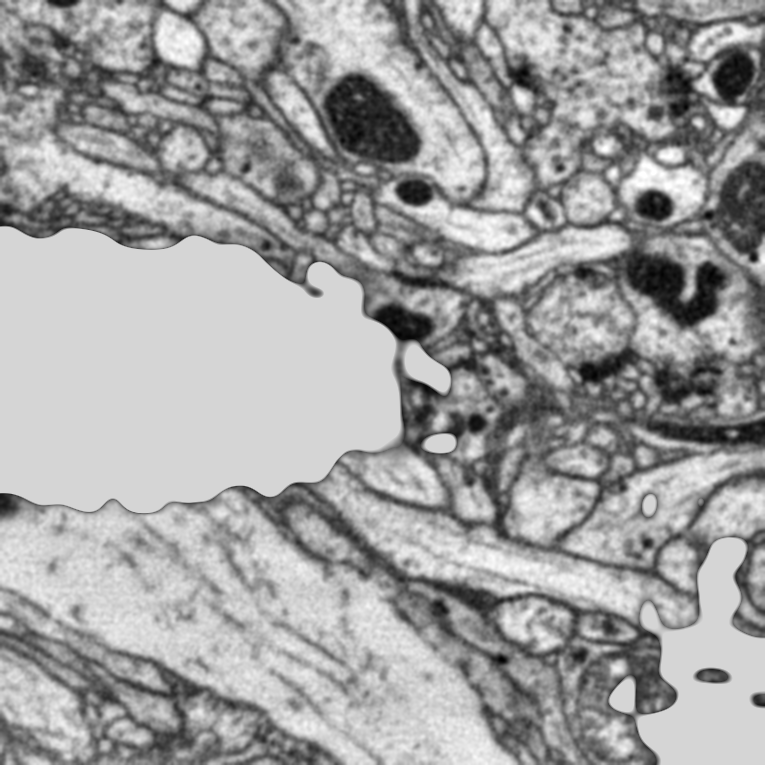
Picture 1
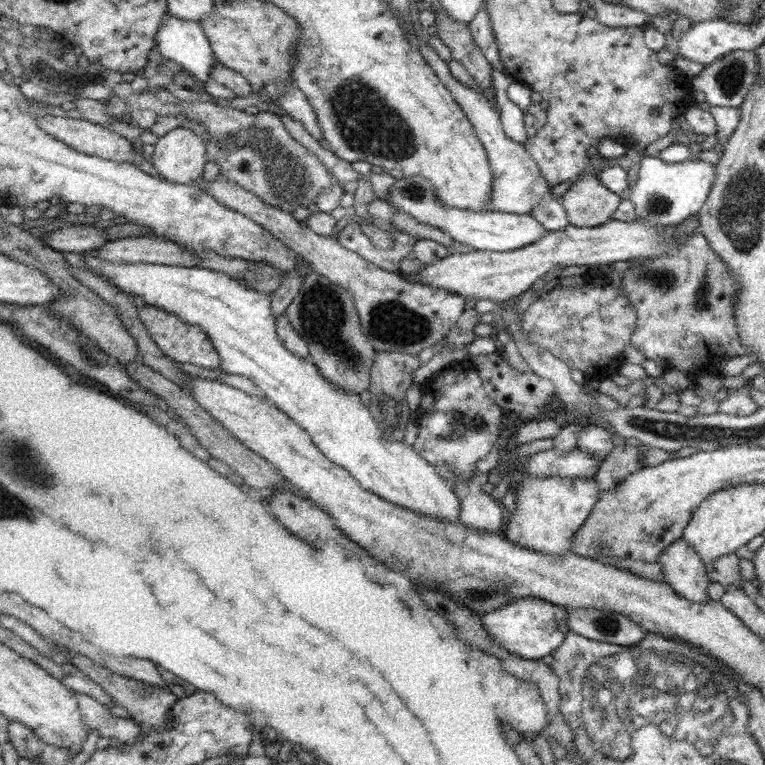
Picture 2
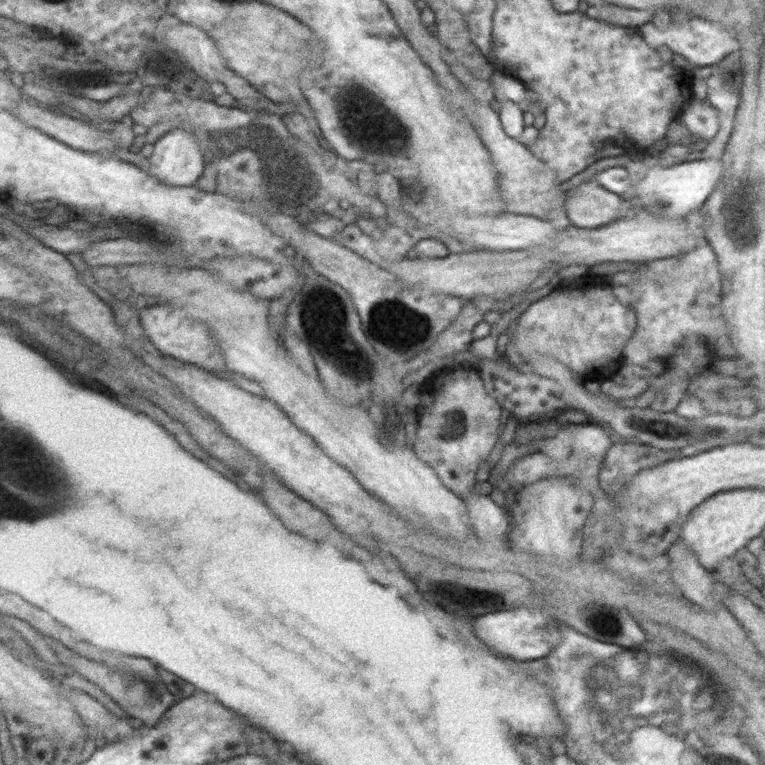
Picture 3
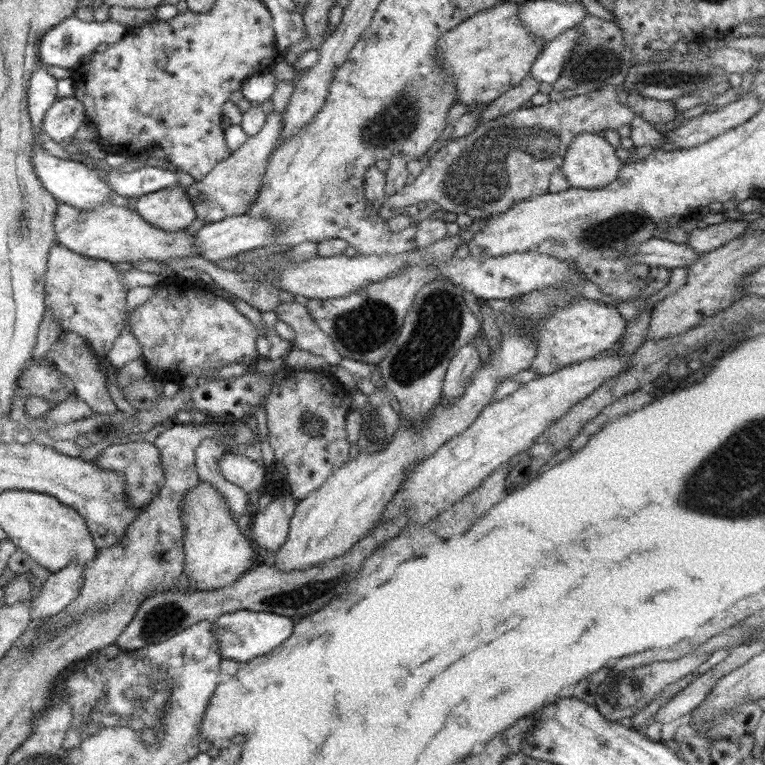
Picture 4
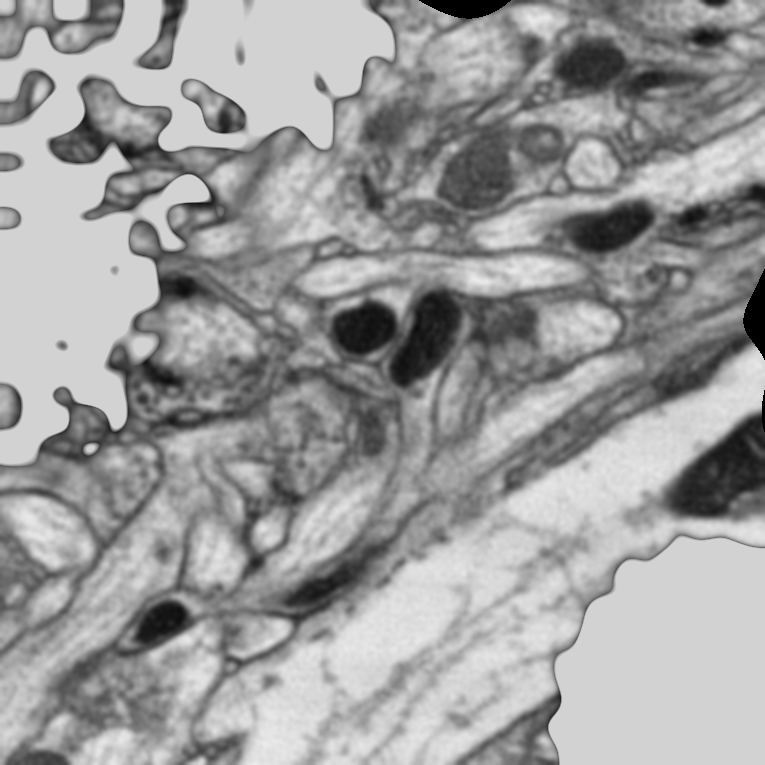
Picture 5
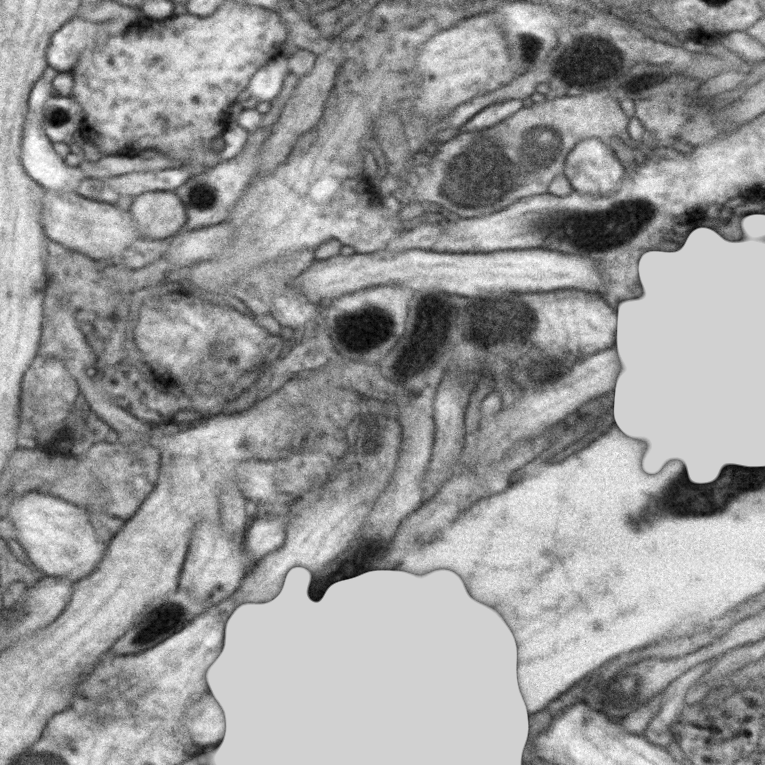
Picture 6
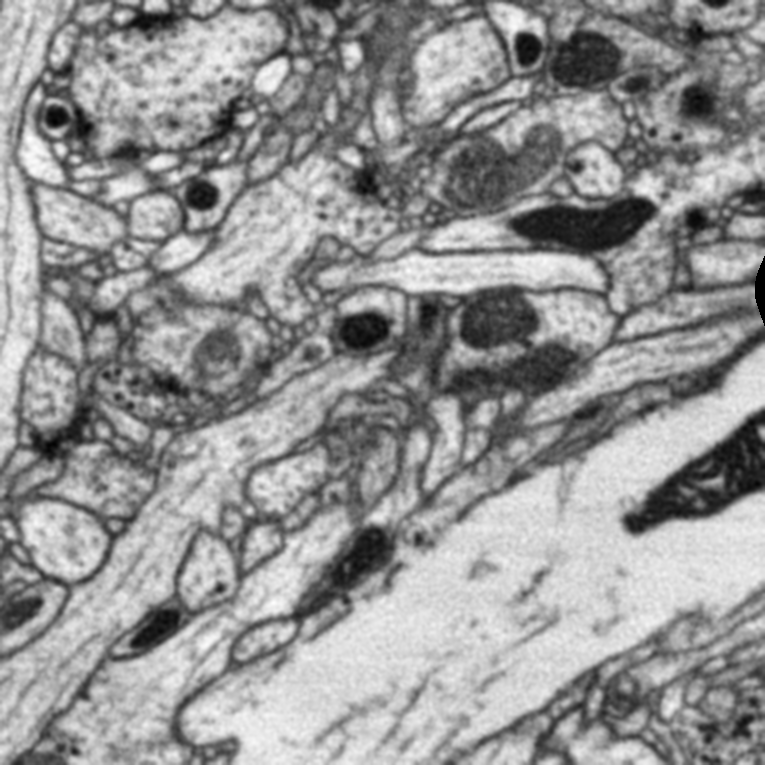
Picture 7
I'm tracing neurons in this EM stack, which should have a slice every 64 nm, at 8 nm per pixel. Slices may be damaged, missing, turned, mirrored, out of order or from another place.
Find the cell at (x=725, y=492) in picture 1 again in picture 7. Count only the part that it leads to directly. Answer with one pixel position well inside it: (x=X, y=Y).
(x=66, y=543)

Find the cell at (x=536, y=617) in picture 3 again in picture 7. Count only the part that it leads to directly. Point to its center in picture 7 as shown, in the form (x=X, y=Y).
(x=263, y=639)

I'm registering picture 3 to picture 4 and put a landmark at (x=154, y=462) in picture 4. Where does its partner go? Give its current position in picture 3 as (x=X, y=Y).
(x=610, y=462)

